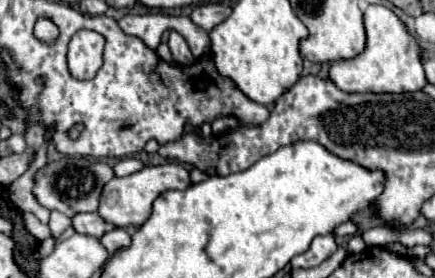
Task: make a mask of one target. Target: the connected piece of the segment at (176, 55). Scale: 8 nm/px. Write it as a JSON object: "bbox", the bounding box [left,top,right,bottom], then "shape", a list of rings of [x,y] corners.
{"bbox":[167,31,195,65],"shape":[[[171,31],[171,35],[169,35],[169,43],[167,43],[167,45],[169,45],[169,49],[171,49],[173,59],[175,59],[179,65],[189,65],[189,63],[195,61],[193,53],[189,51],[187,41],[185,41],[177,31]]]}

